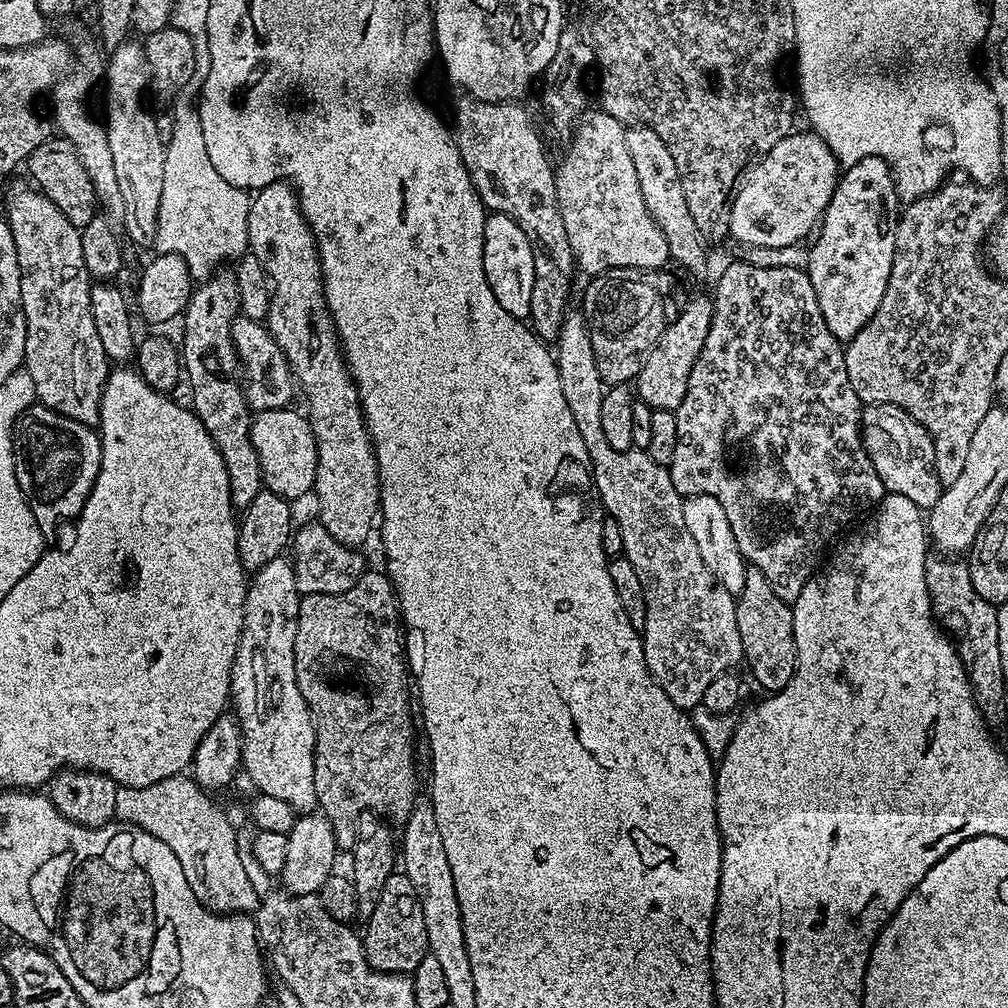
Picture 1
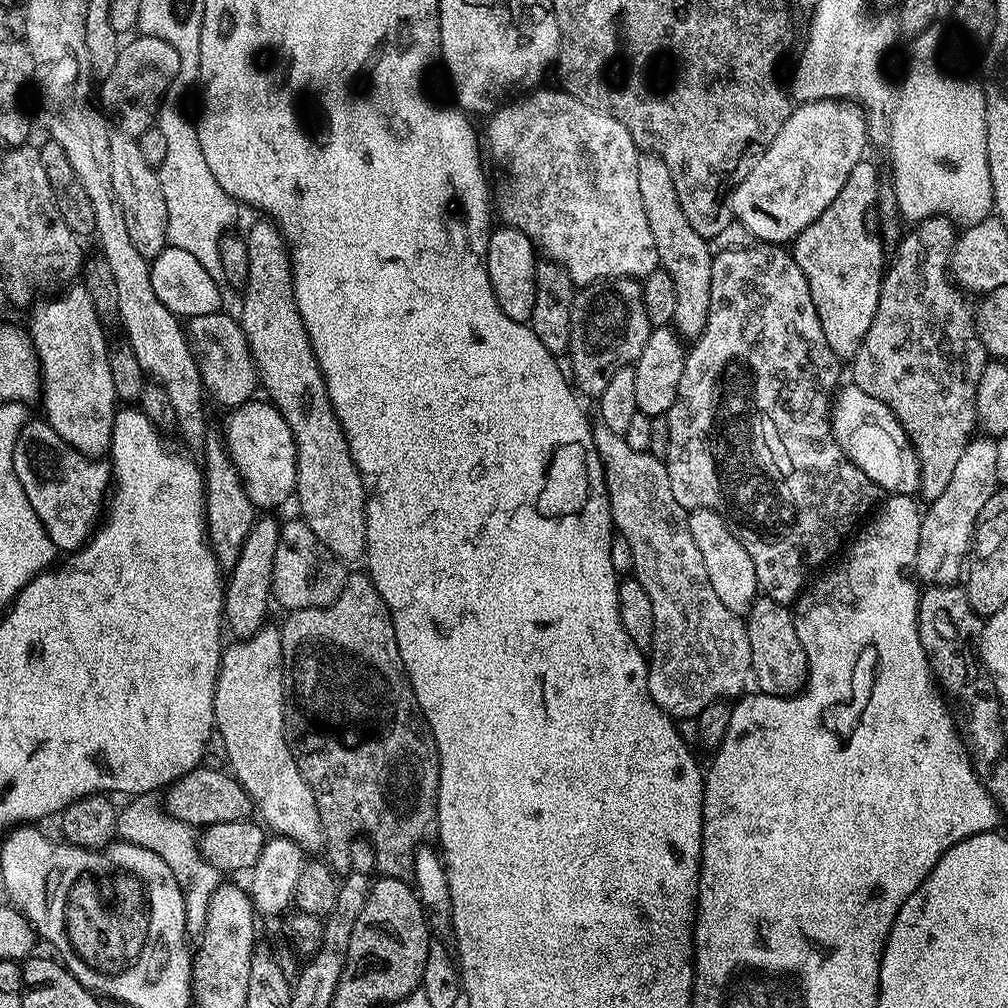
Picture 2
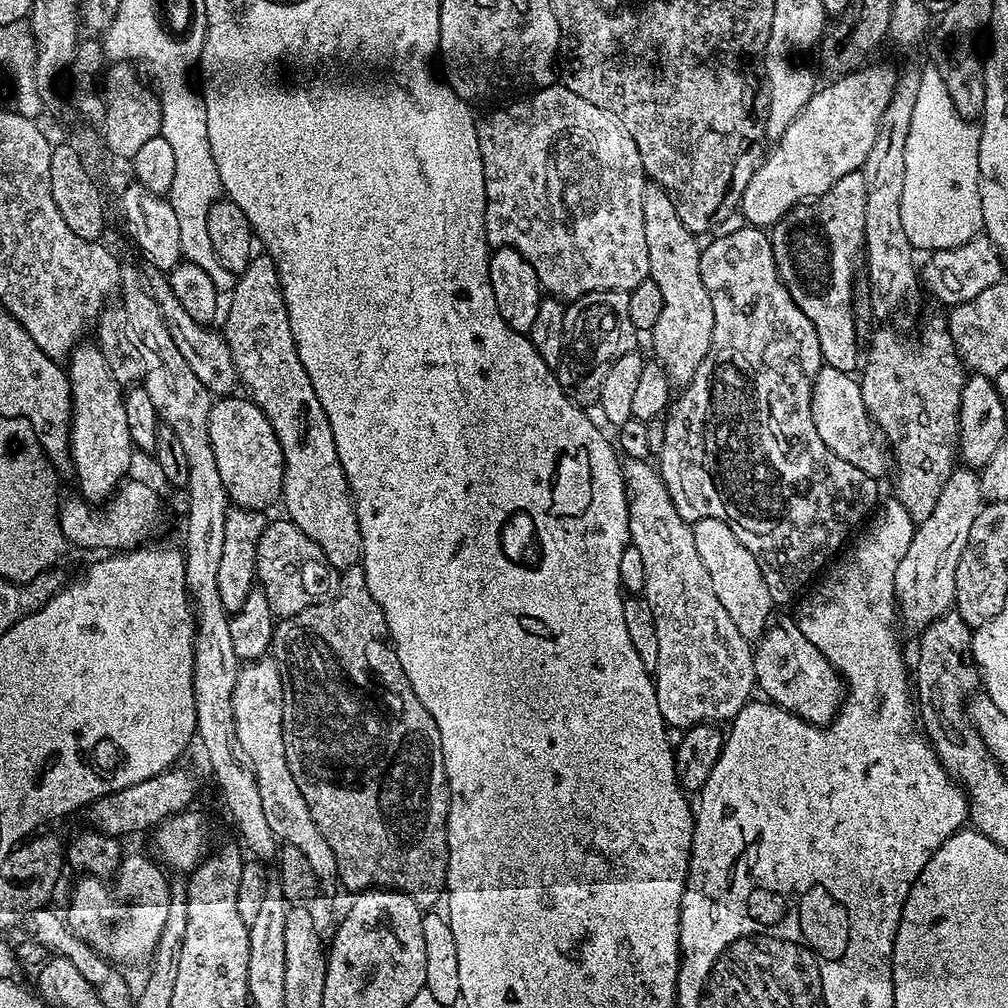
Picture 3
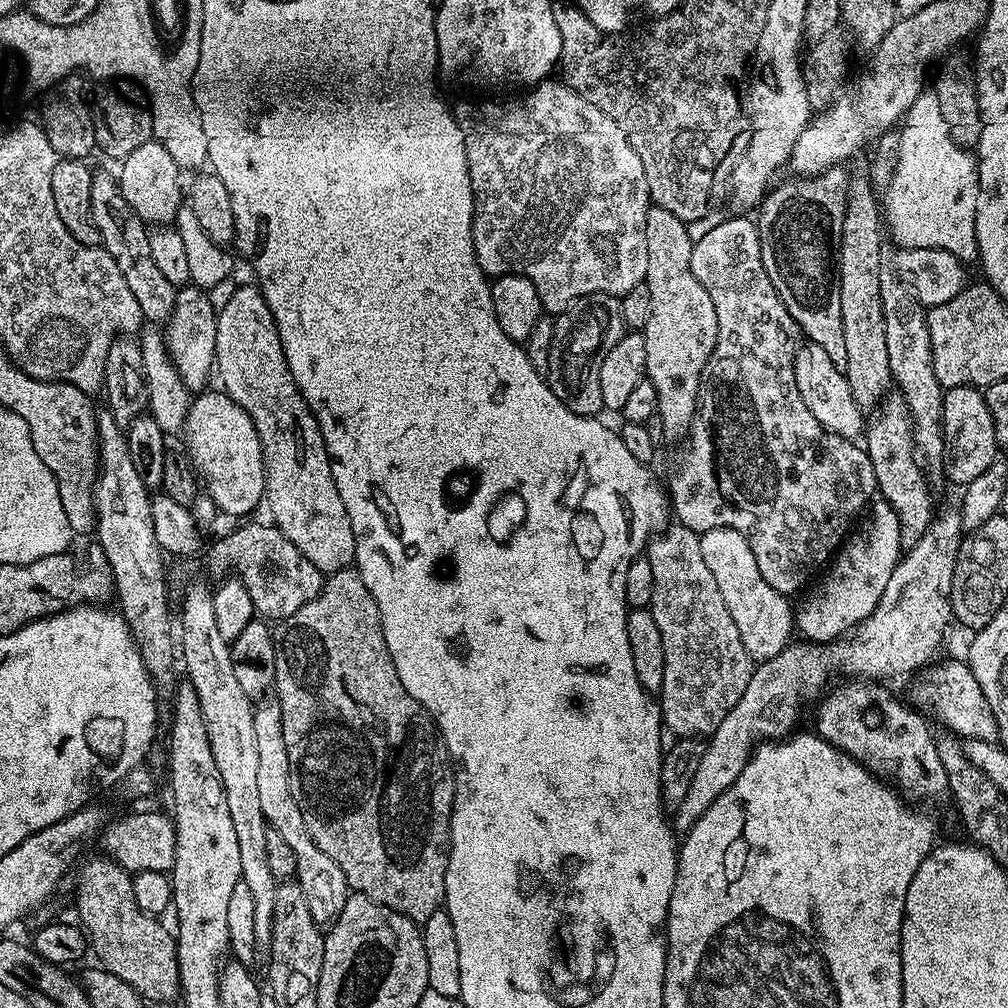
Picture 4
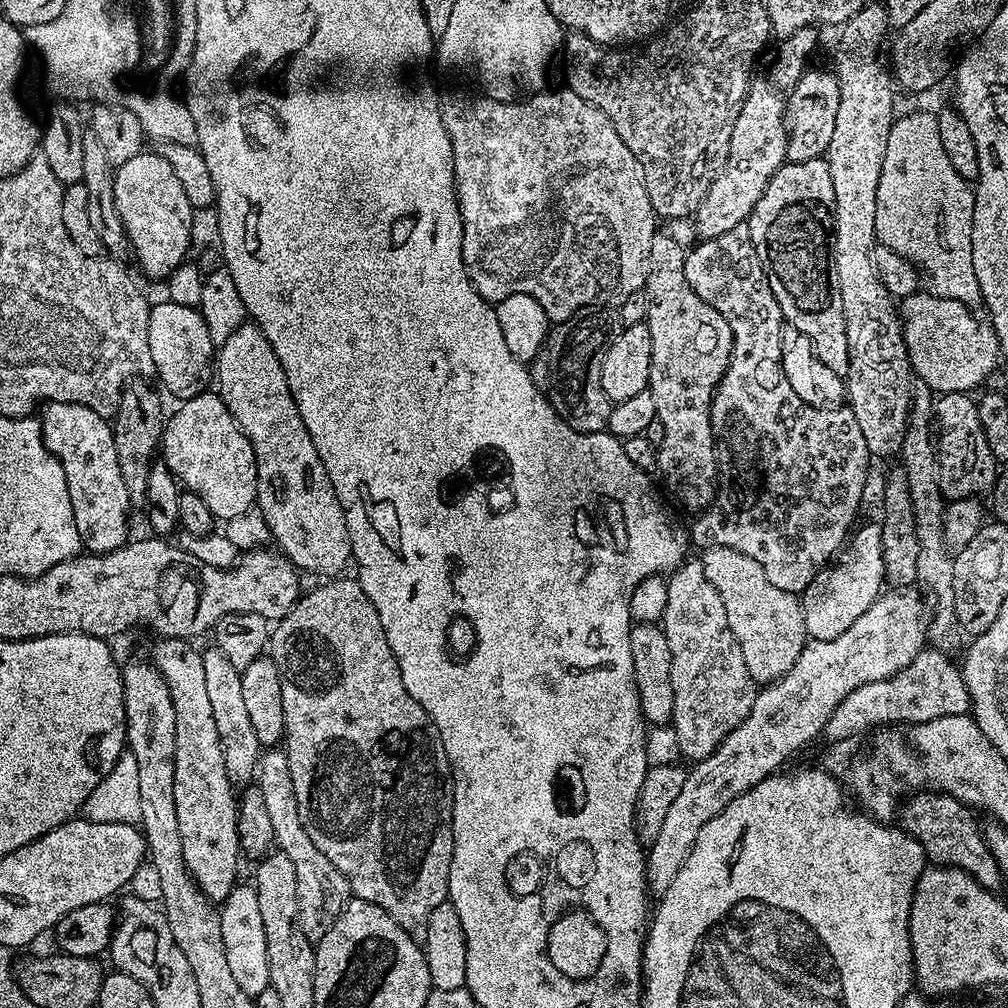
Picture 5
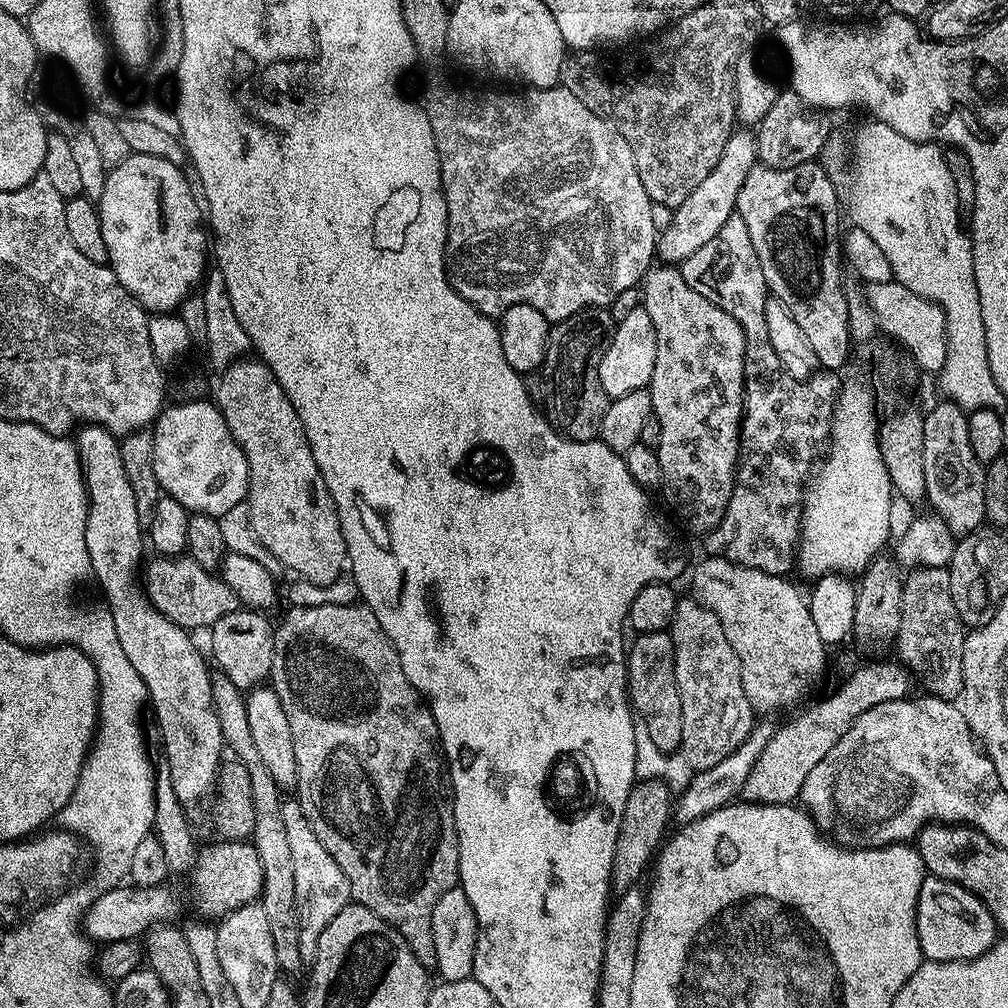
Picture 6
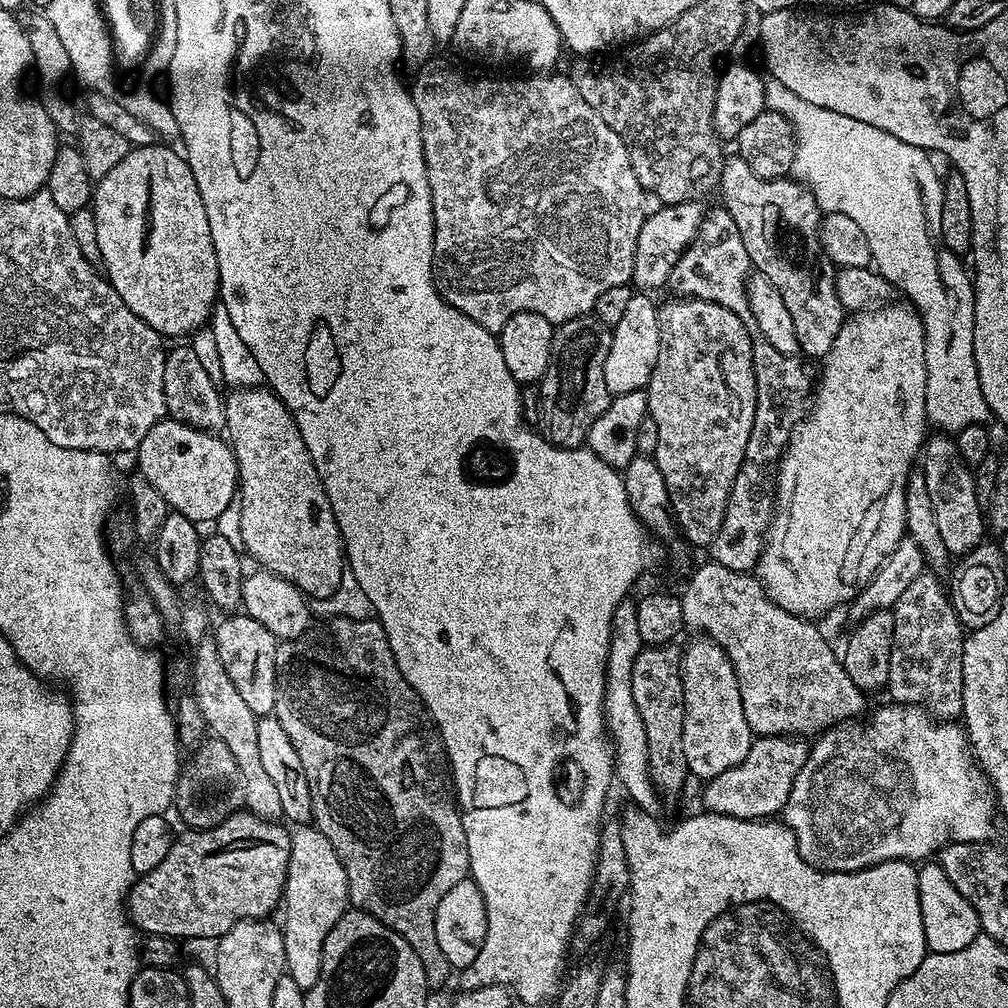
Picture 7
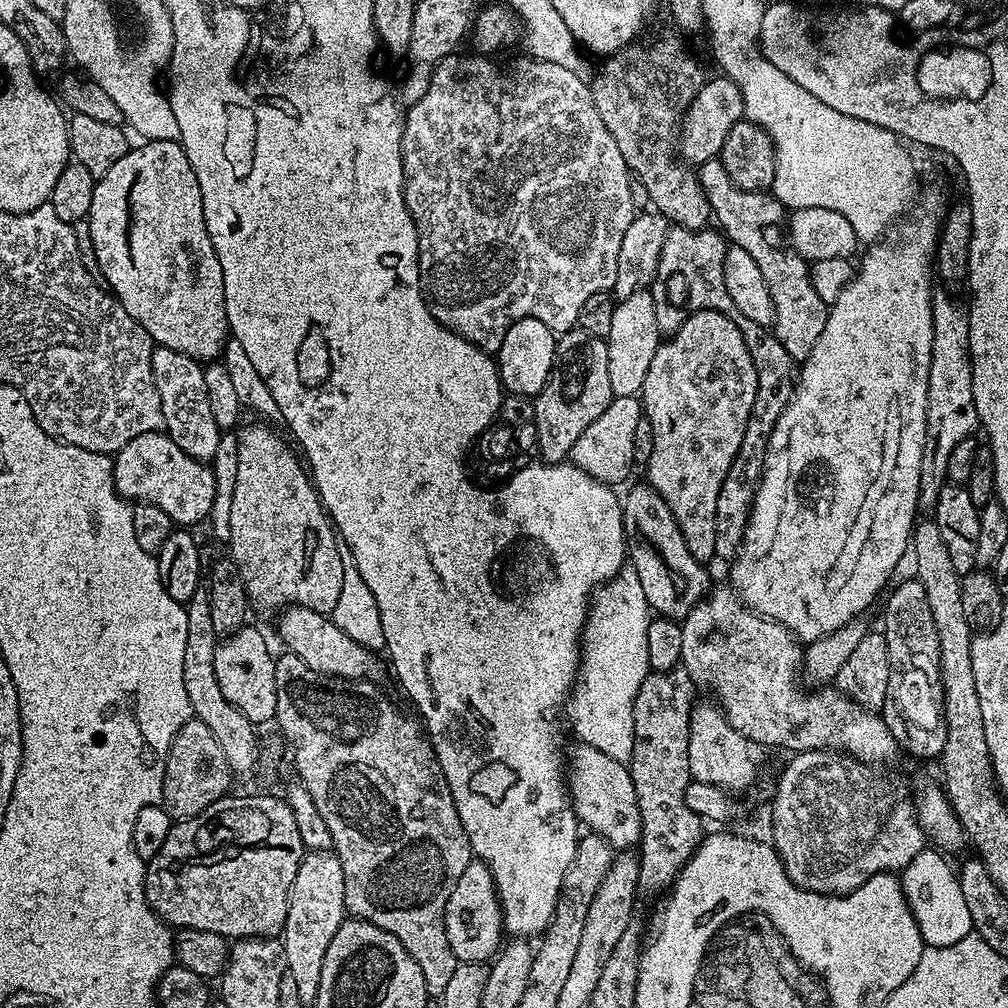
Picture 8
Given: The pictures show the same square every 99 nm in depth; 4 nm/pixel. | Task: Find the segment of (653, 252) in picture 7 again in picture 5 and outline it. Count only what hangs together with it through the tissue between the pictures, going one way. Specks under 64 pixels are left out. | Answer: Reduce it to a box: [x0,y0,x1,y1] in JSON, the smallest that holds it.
[694,82,788,240]

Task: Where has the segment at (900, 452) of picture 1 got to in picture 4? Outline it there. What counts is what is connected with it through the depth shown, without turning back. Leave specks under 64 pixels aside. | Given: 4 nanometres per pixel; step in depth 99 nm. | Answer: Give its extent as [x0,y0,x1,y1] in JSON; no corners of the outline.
[794,342,866,441]

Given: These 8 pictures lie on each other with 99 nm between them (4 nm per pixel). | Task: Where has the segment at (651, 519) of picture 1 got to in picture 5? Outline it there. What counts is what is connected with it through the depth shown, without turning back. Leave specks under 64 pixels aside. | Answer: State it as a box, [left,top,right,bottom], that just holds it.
[662,558,758,762]

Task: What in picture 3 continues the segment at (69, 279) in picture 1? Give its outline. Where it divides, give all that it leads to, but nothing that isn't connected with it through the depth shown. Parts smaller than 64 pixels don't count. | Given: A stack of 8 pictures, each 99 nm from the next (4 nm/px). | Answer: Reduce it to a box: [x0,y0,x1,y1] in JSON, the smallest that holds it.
[66,342,134,502]

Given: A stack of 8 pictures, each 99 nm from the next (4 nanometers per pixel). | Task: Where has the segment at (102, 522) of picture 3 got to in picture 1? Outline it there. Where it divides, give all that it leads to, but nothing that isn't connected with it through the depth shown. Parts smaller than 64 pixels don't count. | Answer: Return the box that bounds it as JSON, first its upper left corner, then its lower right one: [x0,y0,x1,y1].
[12,402,100,533]

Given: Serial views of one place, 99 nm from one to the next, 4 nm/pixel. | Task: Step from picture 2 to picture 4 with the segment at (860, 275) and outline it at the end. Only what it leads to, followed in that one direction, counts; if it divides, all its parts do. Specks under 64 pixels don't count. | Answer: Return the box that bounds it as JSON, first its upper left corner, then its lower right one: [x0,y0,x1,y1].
[758,166,849,370]

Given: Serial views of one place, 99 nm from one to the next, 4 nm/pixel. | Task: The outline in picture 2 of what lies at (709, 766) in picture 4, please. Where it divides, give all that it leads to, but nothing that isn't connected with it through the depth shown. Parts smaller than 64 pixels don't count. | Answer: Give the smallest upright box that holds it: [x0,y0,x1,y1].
[914,438,998,585]

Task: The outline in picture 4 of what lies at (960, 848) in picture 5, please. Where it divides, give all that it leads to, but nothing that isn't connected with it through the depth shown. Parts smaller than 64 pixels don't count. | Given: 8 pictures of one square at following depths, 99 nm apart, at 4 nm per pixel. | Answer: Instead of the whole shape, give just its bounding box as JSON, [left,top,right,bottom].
[815,678,947,800]

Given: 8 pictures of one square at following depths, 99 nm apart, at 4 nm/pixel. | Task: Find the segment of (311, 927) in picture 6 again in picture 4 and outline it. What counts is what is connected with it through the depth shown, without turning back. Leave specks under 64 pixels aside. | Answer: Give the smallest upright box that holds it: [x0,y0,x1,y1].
[254,703,350,926]

